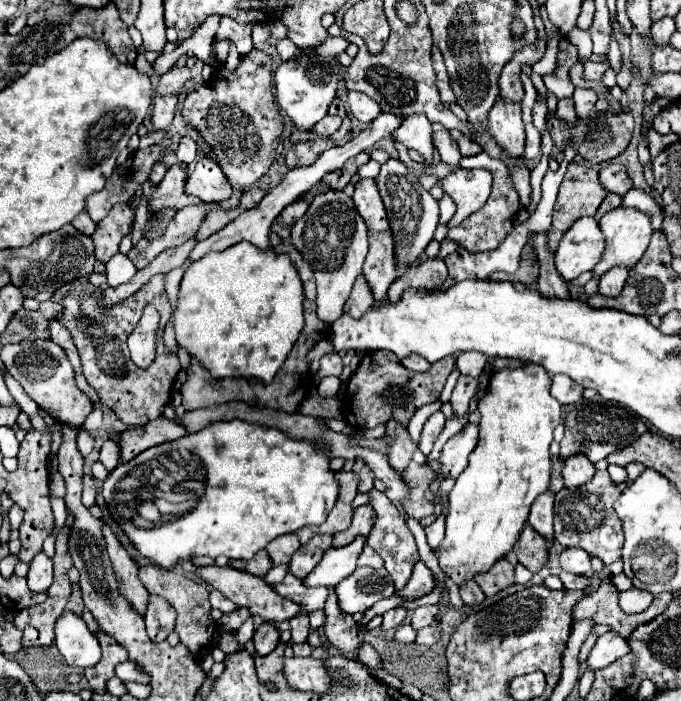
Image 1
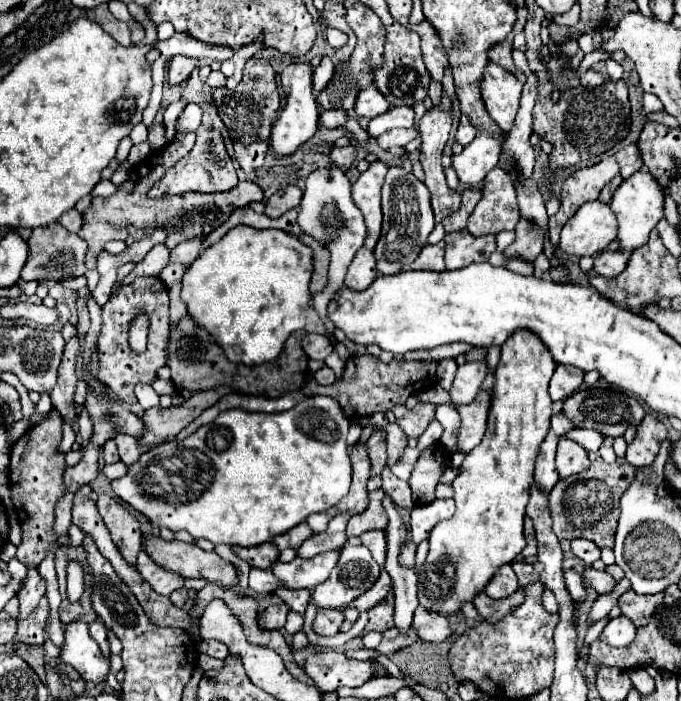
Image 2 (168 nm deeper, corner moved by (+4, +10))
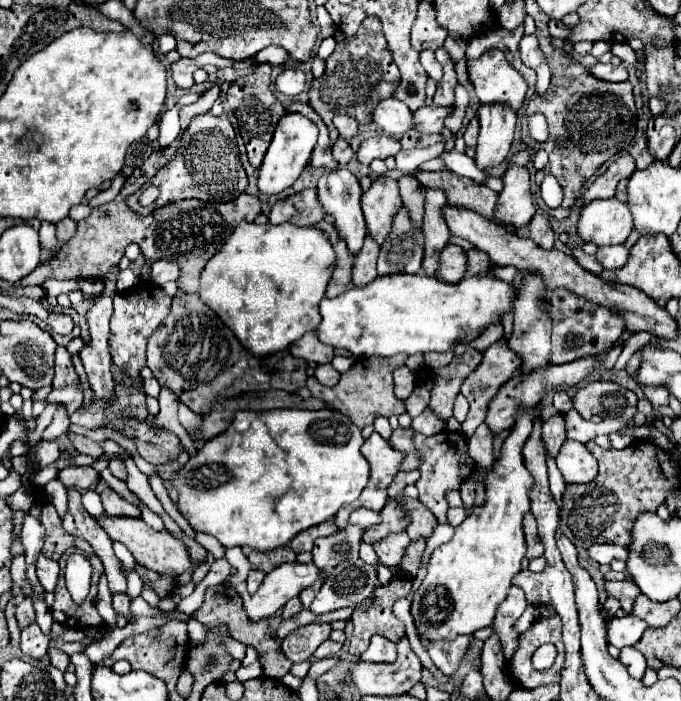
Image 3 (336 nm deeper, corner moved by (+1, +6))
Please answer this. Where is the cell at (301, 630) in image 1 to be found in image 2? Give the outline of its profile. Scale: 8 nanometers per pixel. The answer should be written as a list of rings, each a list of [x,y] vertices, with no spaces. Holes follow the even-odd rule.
[[[276,590],[276,594],[290,604],[290,608],[298,614],[304,614],[308,602],[310,602],[310,590]]]

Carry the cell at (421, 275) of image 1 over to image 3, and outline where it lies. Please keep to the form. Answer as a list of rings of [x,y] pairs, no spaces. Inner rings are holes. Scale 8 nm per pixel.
[[[447,244],[439,252],[439,278],[445,282],[457,282],[465,276],[465,252],[459,246]]]

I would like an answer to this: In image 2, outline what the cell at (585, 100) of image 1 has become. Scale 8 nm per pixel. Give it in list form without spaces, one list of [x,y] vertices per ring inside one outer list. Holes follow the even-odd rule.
[[[586,70],[580,76],[580,84],[582,86],[602,86],[604,82],[608,82],[610,78],[604,72],[596,72],[596,70]]]

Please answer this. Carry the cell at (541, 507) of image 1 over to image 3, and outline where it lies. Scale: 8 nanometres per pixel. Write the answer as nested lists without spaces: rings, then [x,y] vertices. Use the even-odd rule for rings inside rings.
[[[555,414],[543,422],[543,446],[551,458],[557,458],[561,444],[565,442],[565,420],[563,414]]]

